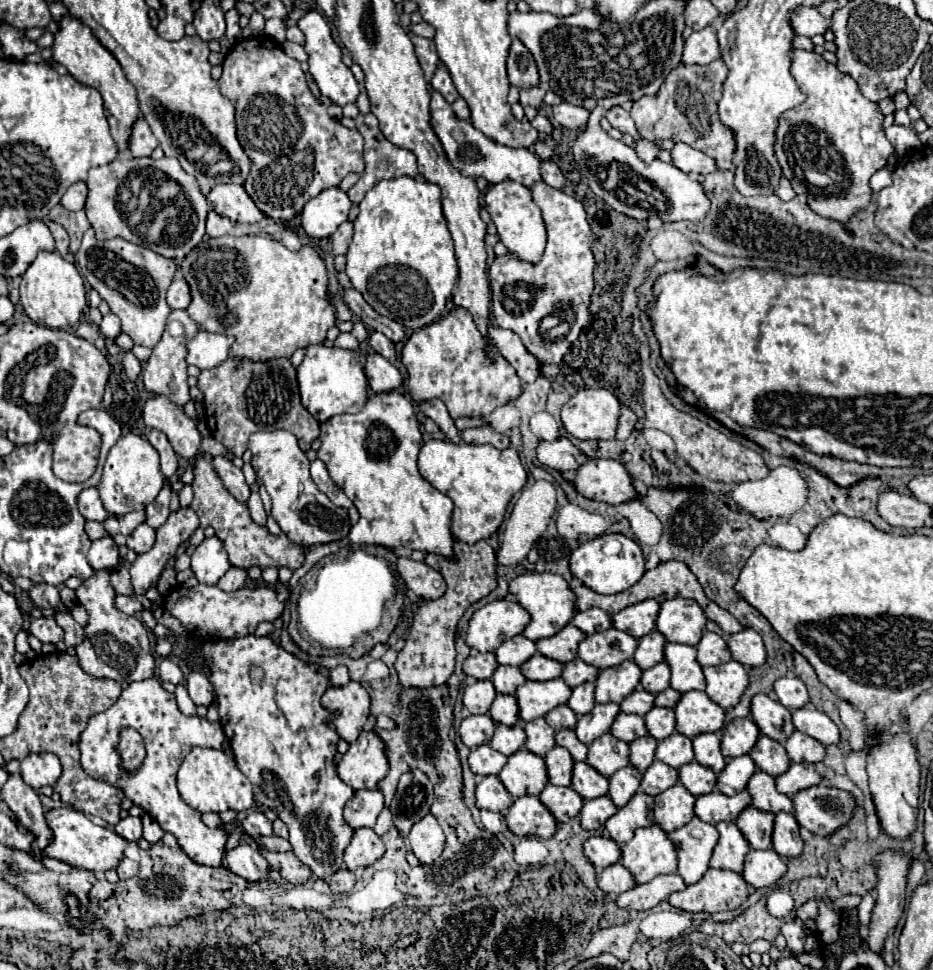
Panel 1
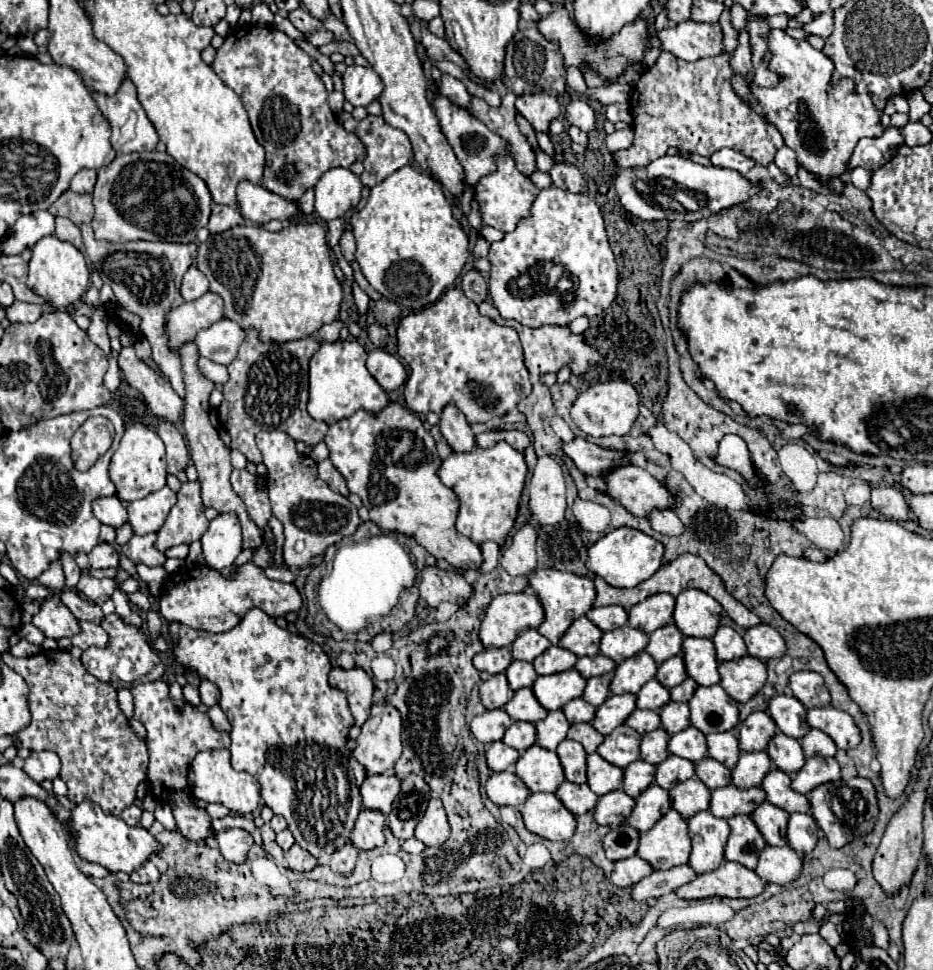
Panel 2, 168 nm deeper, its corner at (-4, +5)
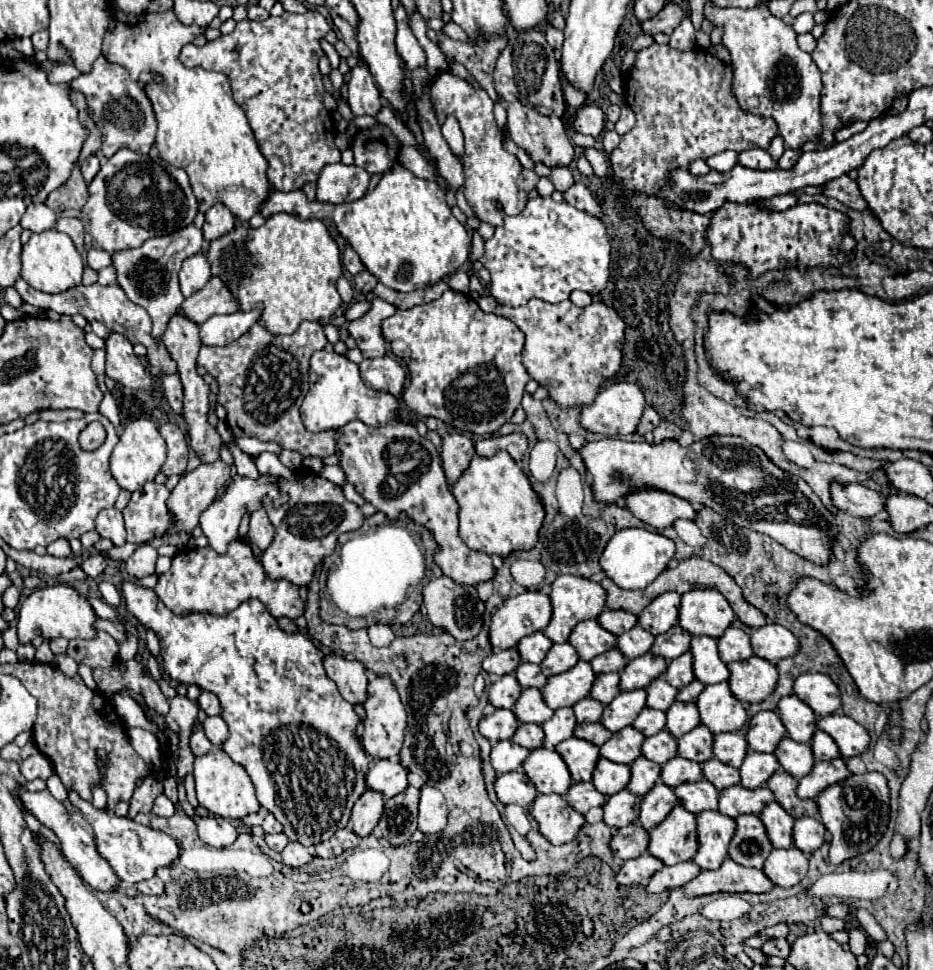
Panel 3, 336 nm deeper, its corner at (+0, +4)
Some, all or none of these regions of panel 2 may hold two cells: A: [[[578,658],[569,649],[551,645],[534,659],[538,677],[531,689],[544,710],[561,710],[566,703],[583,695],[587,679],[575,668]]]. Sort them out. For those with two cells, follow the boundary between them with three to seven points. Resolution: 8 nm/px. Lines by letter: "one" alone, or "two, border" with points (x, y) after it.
A: two, border (574, 668), (556, 672), (538, 676)

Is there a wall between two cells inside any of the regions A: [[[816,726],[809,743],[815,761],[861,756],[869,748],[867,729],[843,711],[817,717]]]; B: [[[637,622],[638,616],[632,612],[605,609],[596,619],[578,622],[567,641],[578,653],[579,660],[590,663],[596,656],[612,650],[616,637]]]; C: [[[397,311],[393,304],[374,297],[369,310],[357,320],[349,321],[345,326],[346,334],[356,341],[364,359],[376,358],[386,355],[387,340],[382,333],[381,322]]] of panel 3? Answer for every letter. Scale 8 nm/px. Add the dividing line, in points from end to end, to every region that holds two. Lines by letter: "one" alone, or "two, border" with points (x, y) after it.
A: two, border (816, 729), (825, 731), (832, 738), (841, 756)
B: two, border (594, 619), (605, 629), (616, 636)
C: one

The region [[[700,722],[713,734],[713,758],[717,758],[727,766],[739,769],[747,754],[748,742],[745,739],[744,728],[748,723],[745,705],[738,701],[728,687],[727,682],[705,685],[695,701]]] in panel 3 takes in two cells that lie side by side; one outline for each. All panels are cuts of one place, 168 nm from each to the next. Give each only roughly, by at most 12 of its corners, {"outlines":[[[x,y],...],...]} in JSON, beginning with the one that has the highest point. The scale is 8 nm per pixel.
{"outlines":[[[727,682],[705,685],[695,704],[713,735],[742,731],[745,705]],[[744,731],[713,735],[713,758],[739,769],[749,751]]]}

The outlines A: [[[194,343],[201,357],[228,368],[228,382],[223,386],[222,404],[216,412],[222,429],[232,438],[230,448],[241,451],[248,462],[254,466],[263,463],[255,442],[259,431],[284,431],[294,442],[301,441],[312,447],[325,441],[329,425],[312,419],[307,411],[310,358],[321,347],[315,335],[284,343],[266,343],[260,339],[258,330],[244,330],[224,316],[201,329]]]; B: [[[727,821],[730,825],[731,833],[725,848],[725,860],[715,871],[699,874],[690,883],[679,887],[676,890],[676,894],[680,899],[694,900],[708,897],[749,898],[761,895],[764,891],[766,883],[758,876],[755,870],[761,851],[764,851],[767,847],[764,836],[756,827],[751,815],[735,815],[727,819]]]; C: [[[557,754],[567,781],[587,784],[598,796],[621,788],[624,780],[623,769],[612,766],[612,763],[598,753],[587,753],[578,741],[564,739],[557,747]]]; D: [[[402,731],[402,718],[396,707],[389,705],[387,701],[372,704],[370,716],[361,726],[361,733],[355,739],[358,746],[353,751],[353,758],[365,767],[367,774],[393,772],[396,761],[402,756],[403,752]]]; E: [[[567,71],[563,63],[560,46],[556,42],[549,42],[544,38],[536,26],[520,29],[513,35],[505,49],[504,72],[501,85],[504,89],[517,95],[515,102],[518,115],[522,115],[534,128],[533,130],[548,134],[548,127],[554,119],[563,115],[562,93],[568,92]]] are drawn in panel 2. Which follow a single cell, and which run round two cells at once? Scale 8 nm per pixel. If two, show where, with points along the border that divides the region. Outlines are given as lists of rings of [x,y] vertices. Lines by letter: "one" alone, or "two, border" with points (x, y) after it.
A: two, border (247, 330), (235, 356), (227, 366)
B: two, border (725, 860), (739, 862), (754, 870)
C: two, border (588, 753), (586, 758), (587, 783)
D: one
E: two, border (518, 96), (524, 93), (547, 92), (560, 97)

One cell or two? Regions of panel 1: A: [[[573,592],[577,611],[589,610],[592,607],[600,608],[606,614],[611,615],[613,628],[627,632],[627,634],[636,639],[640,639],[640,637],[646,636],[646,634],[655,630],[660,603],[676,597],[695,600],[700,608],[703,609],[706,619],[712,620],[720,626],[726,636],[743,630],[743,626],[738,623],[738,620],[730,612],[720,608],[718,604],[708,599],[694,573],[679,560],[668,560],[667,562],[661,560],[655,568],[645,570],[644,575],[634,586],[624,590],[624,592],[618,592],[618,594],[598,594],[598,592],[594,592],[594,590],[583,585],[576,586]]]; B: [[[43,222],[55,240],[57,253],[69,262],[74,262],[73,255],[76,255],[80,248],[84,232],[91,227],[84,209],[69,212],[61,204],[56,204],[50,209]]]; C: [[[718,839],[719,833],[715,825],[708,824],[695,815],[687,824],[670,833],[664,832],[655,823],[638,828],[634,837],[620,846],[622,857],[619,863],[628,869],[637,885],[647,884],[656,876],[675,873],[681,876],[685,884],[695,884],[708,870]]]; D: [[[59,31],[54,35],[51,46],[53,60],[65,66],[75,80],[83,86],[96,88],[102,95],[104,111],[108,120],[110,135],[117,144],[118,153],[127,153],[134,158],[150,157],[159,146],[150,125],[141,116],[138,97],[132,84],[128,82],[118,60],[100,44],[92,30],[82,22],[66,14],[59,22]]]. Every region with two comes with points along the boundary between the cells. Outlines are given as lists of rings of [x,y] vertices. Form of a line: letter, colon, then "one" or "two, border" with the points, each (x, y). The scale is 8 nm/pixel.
A: two, border (659, 603), (653, 598), (643, 599), (639, 602), (631, 603), (611, 615)
B: two, border (47, 216), (49, 219), (56, 221), (67, 233), (67, 250), (72, 255)
C: two, border (667, 833), (667, 837), (675, 849), (677, 859), (676, 872)
D: two, border (140, 115), (132, 125), (131, 135), (128, 140), (128, 153)

